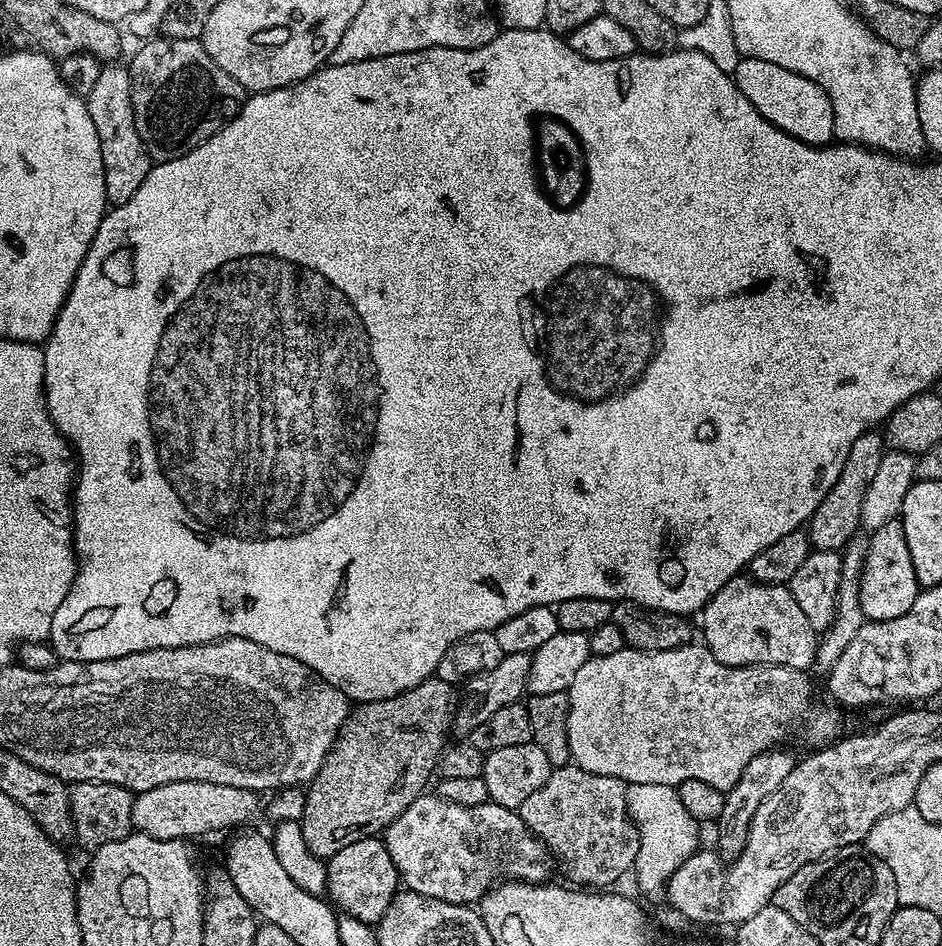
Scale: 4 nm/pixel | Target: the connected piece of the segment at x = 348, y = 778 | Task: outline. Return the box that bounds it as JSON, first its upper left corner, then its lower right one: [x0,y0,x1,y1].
[299,678,458,858]

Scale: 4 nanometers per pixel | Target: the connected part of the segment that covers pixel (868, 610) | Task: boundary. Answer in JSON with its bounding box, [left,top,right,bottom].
[858,518,922,621]

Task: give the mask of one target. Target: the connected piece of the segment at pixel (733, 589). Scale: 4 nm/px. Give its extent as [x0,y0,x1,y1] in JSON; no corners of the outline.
[698,574,818,670]

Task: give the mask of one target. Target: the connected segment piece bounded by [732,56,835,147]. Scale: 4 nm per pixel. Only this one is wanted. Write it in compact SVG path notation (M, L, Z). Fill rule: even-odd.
M739 57L732 73L733 80L742 94L767 121L778 126L800 141L823 147L835 137L835 108L827 89L818 86L812 79L792 70L783 69L774 62L760 58Z

